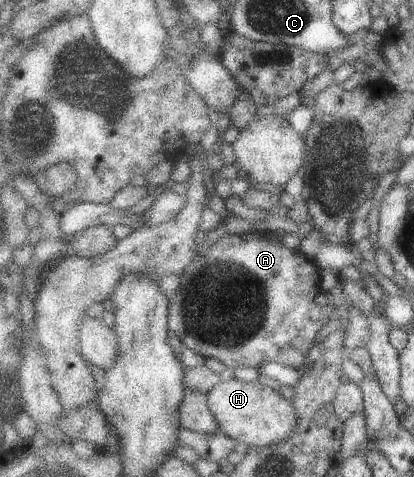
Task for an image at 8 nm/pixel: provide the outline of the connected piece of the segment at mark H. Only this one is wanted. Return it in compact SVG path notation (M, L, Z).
M235 367L233 375L234 377L229 379L217 380L217 386L208 394L211 413L217 418L221 431L238 443L247 444L249 447L265 447L289 440L299 425L299 416L290 399L285 400L279 391L257 381L259 375L254 367Z

